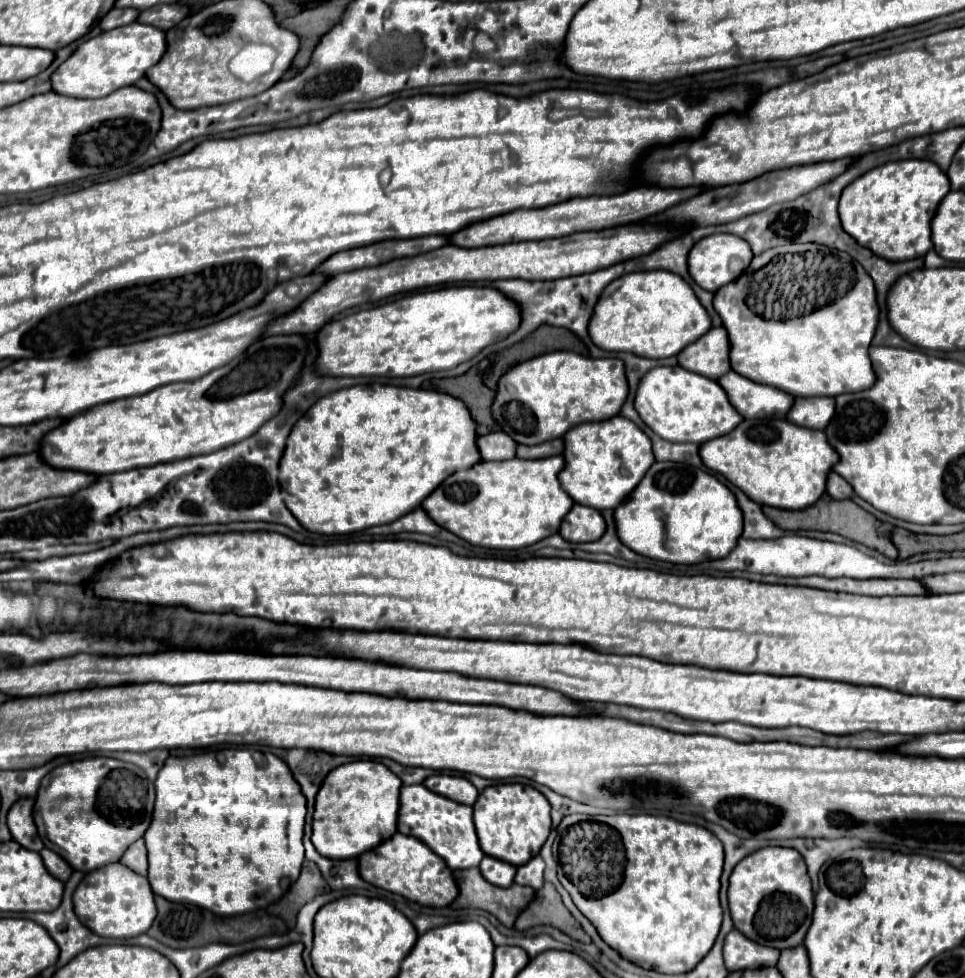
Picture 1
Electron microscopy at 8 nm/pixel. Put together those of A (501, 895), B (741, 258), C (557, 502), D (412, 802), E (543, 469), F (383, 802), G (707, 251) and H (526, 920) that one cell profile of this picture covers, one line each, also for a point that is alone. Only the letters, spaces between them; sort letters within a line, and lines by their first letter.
A
B G
C E
D
F
H

